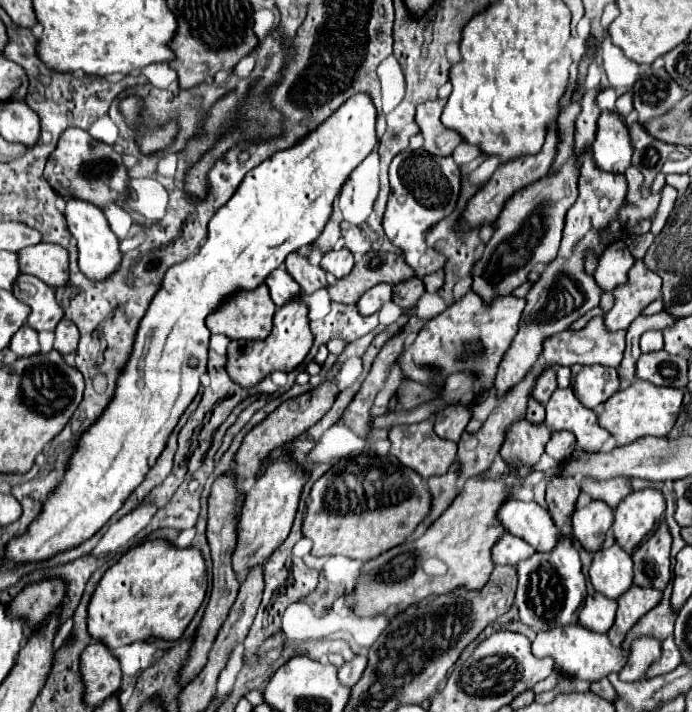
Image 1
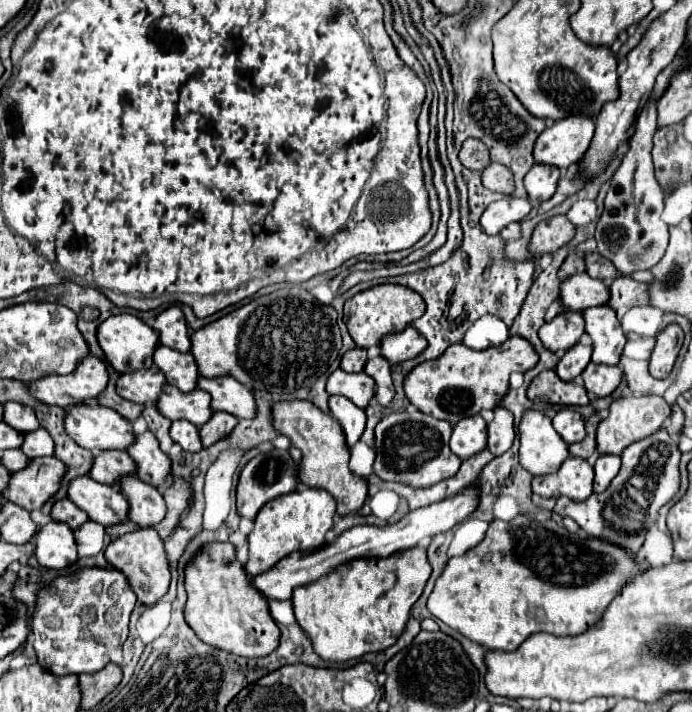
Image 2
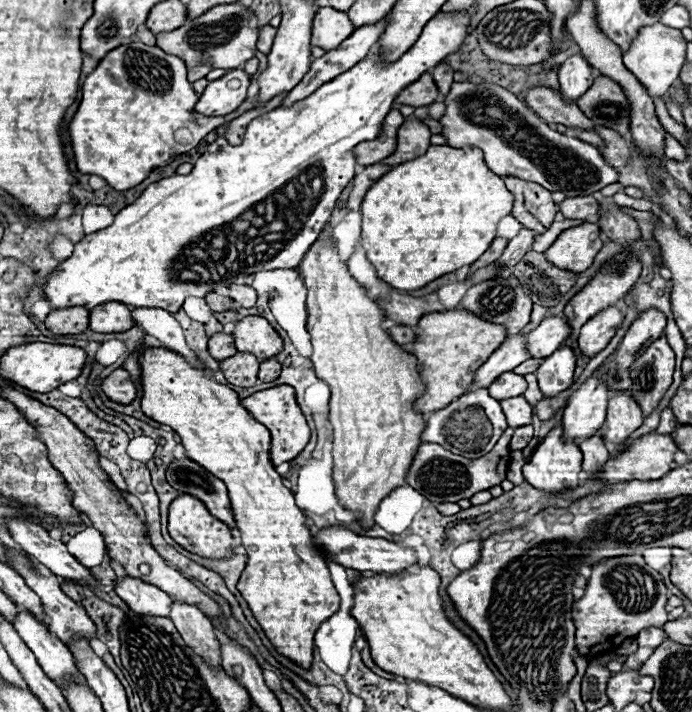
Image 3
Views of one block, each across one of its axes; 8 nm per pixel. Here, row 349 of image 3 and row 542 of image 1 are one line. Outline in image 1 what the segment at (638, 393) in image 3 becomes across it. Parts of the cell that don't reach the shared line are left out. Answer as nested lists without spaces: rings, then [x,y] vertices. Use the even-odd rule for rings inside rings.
[[[662,520],[656,534],[650,536],[634,554],[634,584],[664,592],[670,582],[670,544],[672,536]]]

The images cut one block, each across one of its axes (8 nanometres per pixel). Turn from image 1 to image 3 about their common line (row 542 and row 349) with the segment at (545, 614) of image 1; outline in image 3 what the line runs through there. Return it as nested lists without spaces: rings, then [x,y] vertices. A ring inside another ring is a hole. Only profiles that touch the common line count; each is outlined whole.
[[[570,346],[558,348],[536,370],[536,378],[544,396],[556,396],[572,386],[572,376],[576,370],[576,354]]]

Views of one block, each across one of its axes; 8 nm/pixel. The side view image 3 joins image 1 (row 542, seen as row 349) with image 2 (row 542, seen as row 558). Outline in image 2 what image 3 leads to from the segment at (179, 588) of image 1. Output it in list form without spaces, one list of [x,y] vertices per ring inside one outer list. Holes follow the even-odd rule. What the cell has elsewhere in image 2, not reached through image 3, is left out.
[[[306,488],[302,492],[290,492],[268,502],[254,520],[254,530],[248,536],[248,560],[244,564],[246,574],[258,576],[272,568],[278,560],[292,552],[312,552],[326,544],[326,532],[334,526],[336,500],[318,488]]]

